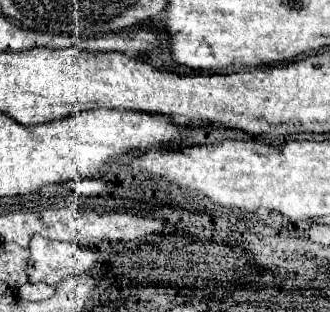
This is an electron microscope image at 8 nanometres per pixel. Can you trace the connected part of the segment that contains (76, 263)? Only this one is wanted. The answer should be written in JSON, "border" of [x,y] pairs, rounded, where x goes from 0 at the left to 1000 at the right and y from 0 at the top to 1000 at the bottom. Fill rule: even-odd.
{"border":[[[106,753],[88,779],[94,849],[82,856],[100,907],[142,907],[173,920],[185,901],[221,881],[270,869],[294,843],[294,817],[215,772],[155,772]]]}

